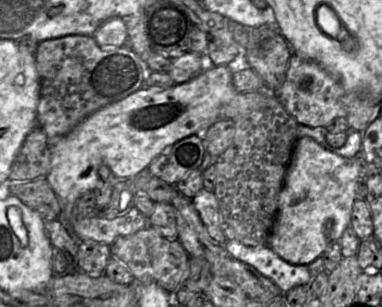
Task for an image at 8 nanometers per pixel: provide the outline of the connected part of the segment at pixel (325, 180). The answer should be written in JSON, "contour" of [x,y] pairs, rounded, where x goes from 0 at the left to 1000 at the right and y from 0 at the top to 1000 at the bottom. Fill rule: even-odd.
{"contour":[[[812,446],[777,453],[728,648],[728,684],[702,801],[770,863],[809,863],[874,792],[916,733],[932,651],[937,547],[927,515],[866,498]]]}

